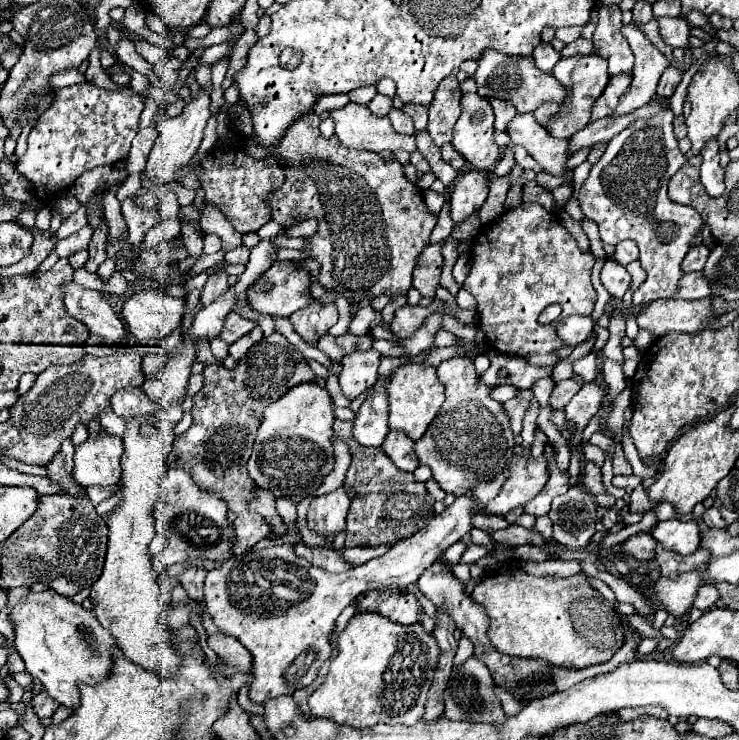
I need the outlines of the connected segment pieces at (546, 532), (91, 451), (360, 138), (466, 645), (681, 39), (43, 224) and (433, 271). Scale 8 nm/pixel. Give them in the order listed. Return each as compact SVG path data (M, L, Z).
M542 516L542 518L536 518L536 524L534 524L536 532L540 532L544 536L546 542L552 540L552 522L548 516Z
M100 432L98 438L88 438L74 452L74 480L88 486L116 486L120 482L120 454L124 454L122 438Z
M350 102L344 108L330 112L336 122L336 136L346 148L370 150L370 152L396 152L418 150L412 136L396 134L388 116L374 116L366 104Z
M462 636L460 640L458 640L458 652L456 652L456 658L454 658L454 662L456 664L462 664L466 658L470 658L474 654L474 646L472 646L472 642L466 638L466 636Z
M664 16L658 18L658 28L664 38L664 42L672 48L688 48L688 36L690 36L690 26L682 16Z
M48 206L42 207L36 216L35 228L40 232L46 232L50 228L51 214Z
M440 244L426 246L416 262L414 270L414 288L422 296L436 296L436 288L440 284L440 266L442 266L442 254L440 254Z

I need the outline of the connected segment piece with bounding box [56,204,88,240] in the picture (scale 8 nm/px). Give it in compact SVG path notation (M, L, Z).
M80 204L78 210L76 210L74 214L70 214L66 220L62 220L62 226L58 228L56 236L58 236L58 240L60 240L60 238L66 238L66 236L78 232L78 230L80 230L82 226L86 226L86 224L88 224L88 218L86 218L86 206Z

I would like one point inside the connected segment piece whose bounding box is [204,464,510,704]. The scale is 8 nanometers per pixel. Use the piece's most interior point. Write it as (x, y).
(282, 608)

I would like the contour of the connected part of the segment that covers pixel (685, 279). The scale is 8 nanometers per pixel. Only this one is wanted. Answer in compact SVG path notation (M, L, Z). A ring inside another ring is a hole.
M690 272L682 276L676 298L700 300L700 298L710 298L710 296L712 296L712 282L704 278L704 272Z

